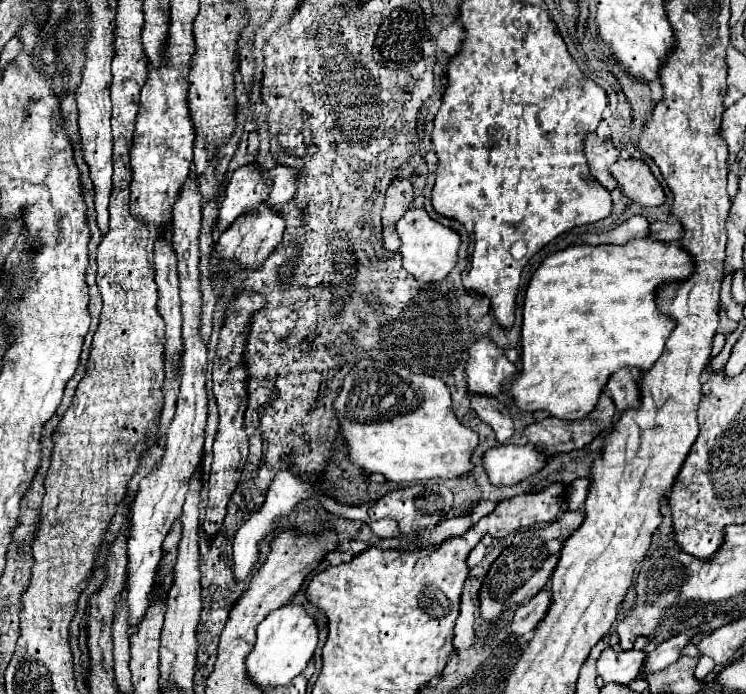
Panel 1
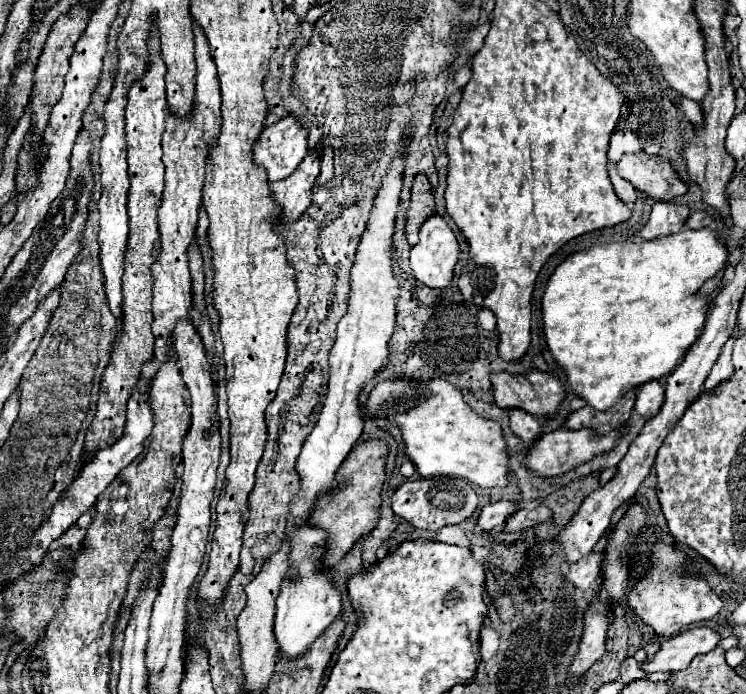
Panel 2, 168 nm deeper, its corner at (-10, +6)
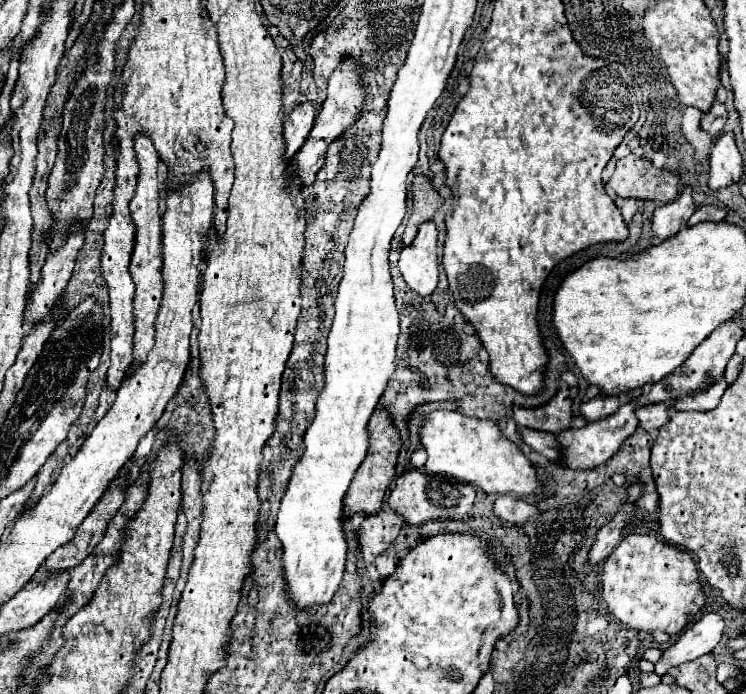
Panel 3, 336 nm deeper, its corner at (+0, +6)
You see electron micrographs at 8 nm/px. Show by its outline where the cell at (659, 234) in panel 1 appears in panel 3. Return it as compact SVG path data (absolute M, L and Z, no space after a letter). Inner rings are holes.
M702 205L688 221L688 225L696 225L702 221L724 221L728 215L728 209L720 209L714 205Z

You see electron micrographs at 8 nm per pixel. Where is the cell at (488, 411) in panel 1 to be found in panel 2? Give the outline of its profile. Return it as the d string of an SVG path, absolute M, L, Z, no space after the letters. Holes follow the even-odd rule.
M508 409L510 417L510 429L516 437L520 437L524 443L532 443L540 435L540 423L536 417L532 417L524 409Z

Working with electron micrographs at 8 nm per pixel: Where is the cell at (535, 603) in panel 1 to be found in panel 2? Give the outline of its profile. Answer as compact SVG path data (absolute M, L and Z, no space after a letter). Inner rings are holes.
M600 551L582 557L580 561L576 561L576 565L570 565L568 573L564 575L564 581L576 589L588 589L600 577L600 561L602 561Z

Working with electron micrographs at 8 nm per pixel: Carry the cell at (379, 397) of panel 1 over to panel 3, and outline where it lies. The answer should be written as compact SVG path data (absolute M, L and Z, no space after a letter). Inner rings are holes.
M432 411L420 427L420 443L428 453L428 461L424 465L428 473L450 475L494 495L542 497L546 493L534 463L518 449L516 443L506 439L490 419L476 419L454 411Z

